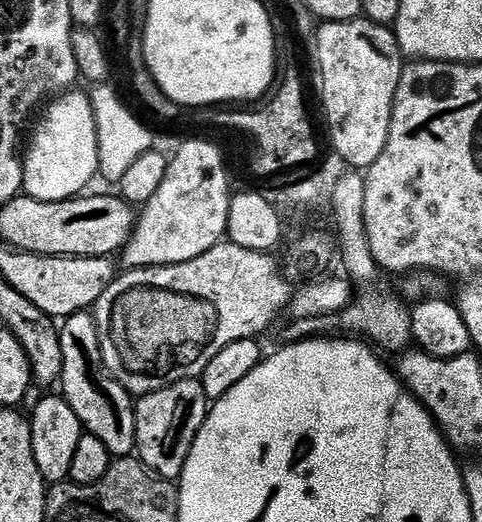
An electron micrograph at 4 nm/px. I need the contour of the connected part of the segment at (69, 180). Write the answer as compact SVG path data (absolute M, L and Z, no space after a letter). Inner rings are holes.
M75 93L58 95L42 111L43 119L31 138L31 147L28 150L26 147L23 158L22 193L28 198L36 198L39 202L64 202L66 198L82 195L88 189L86 186L96 181L99 141L95 132L95 114L90 99L85 94Z

